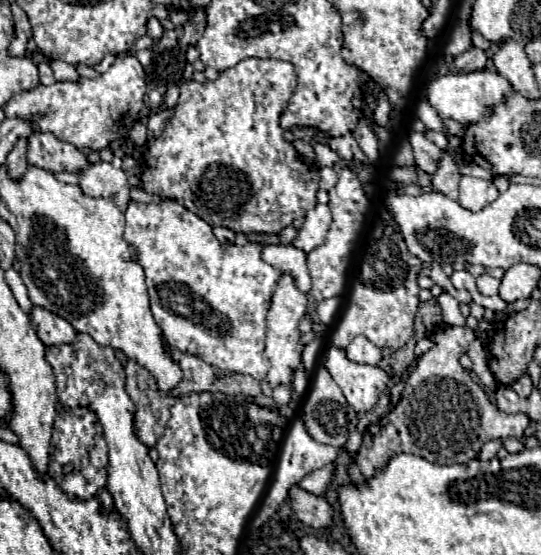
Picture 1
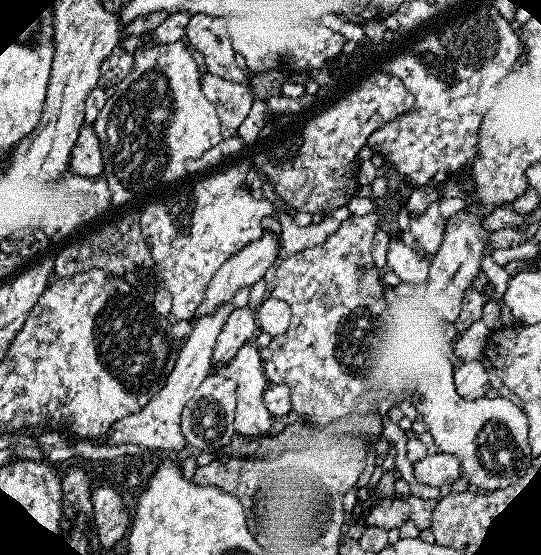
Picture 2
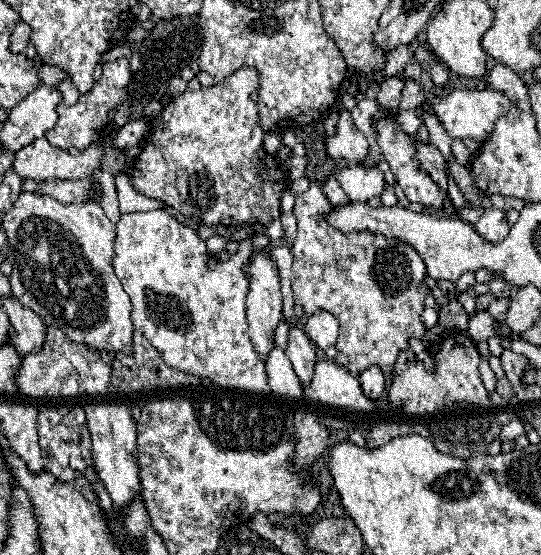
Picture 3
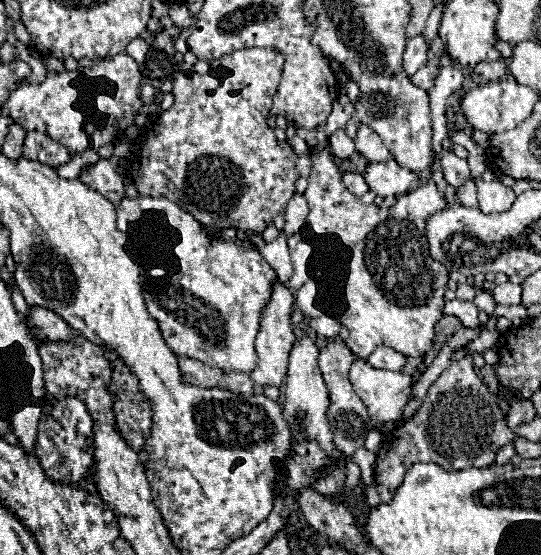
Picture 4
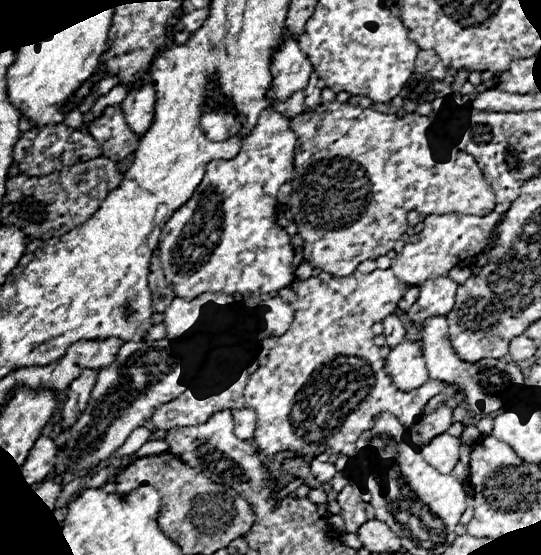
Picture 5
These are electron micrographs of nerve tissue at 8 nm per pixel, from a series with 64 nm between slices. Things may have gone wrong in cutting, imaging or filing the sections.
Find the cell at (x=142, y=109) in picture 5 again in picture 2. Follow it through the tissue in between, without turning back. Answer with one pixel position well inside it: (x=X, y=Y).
(x=86, y=160)

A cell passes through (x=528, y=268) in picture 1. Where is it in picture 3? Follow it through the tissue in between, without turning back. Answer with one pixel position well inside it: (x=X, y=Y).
(x=525, y=309)

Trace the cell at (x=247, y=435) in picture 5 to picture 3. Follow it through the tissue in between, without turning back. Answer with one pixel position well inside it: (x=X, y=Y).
(x=373, y=382)

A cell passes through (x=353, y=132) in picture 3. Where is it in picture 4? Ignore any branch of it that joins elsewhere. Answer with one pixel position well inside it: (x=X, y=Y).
(x=370, y=145)

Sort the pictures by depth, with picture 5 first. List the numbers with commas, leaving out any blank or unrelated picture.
5, 4, 1, 2, 3

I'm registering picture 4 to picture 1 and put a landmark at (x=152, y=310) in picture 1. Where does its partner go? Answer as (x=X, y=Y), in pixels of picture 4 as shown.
(x=142, y=305)

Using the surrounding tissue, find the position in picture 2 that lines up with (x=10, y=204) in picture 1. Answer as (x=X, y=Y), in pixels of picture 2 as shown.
(x=148, y=45)

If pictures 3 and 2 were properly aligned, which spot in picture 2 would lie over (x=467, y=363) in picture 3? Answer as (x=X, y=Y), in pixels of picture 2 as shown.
(x=352, y=461)

